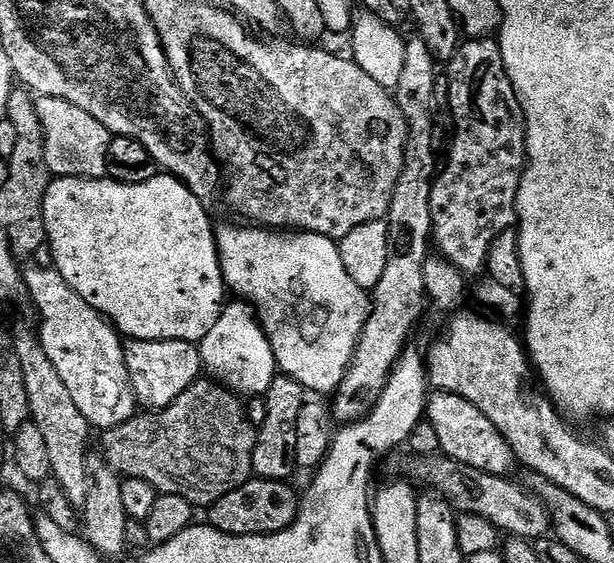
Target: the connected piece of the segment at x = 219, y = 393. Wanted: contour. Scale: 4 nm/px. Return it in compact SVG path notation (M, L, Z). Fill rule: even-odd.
M198 379L175 403L166 409L141 411L127 423L104 430L100 452L105 462L122 478L147 479L158 494L179 495L194 507L214 505L223 495L231 495L235 487L243 487L254 476L253 452L257 442L257 429L248 418L246 402L238 394L217 384L212 379Z

